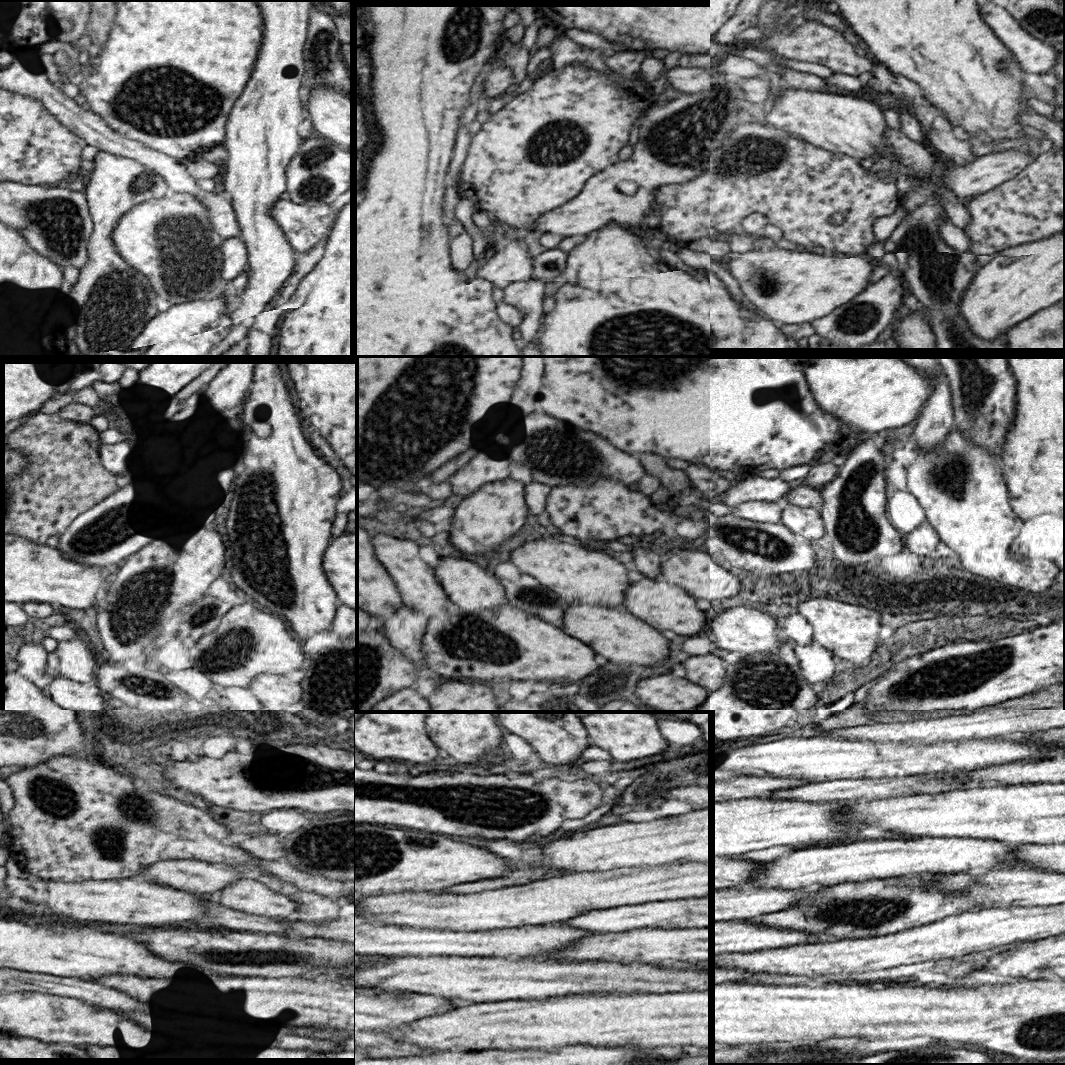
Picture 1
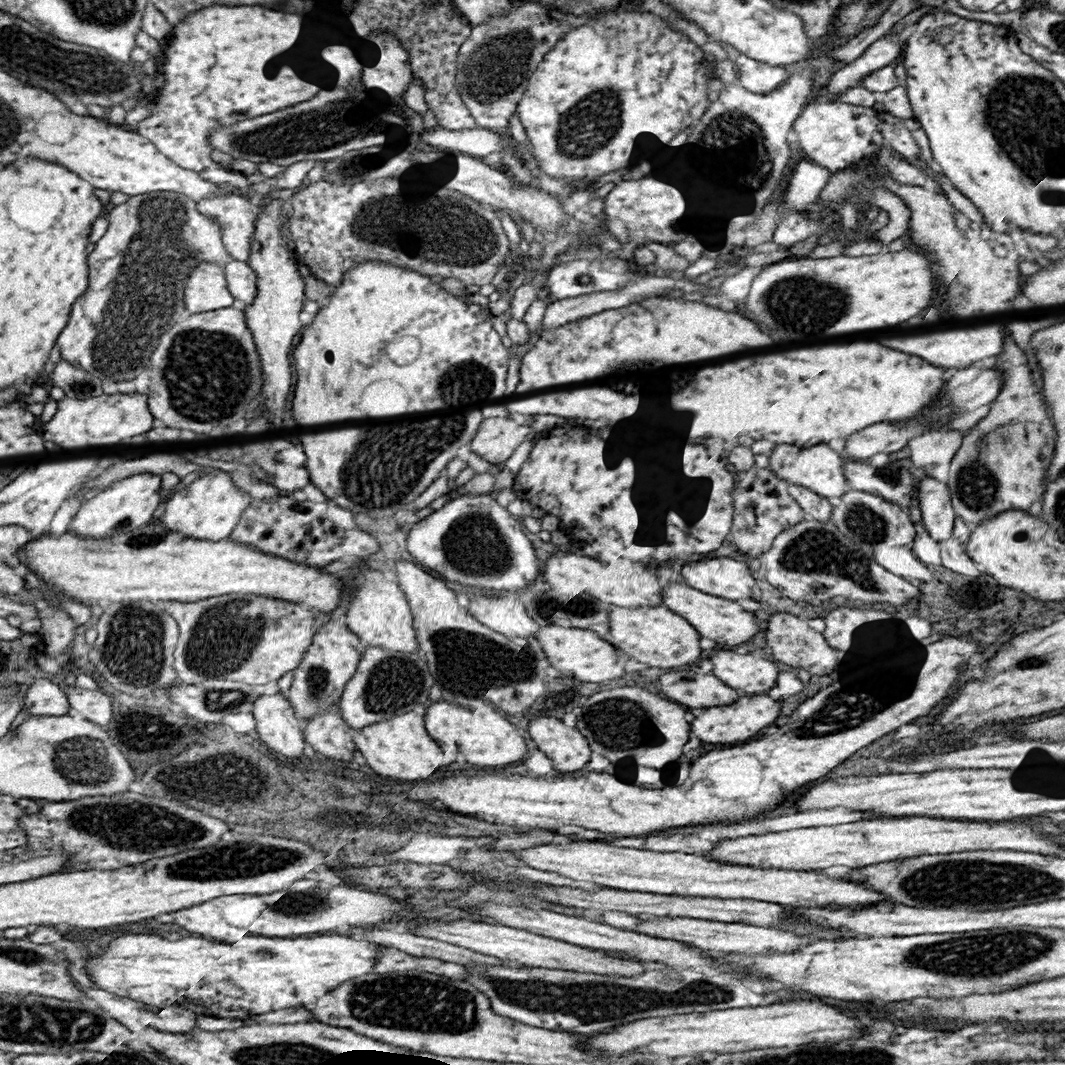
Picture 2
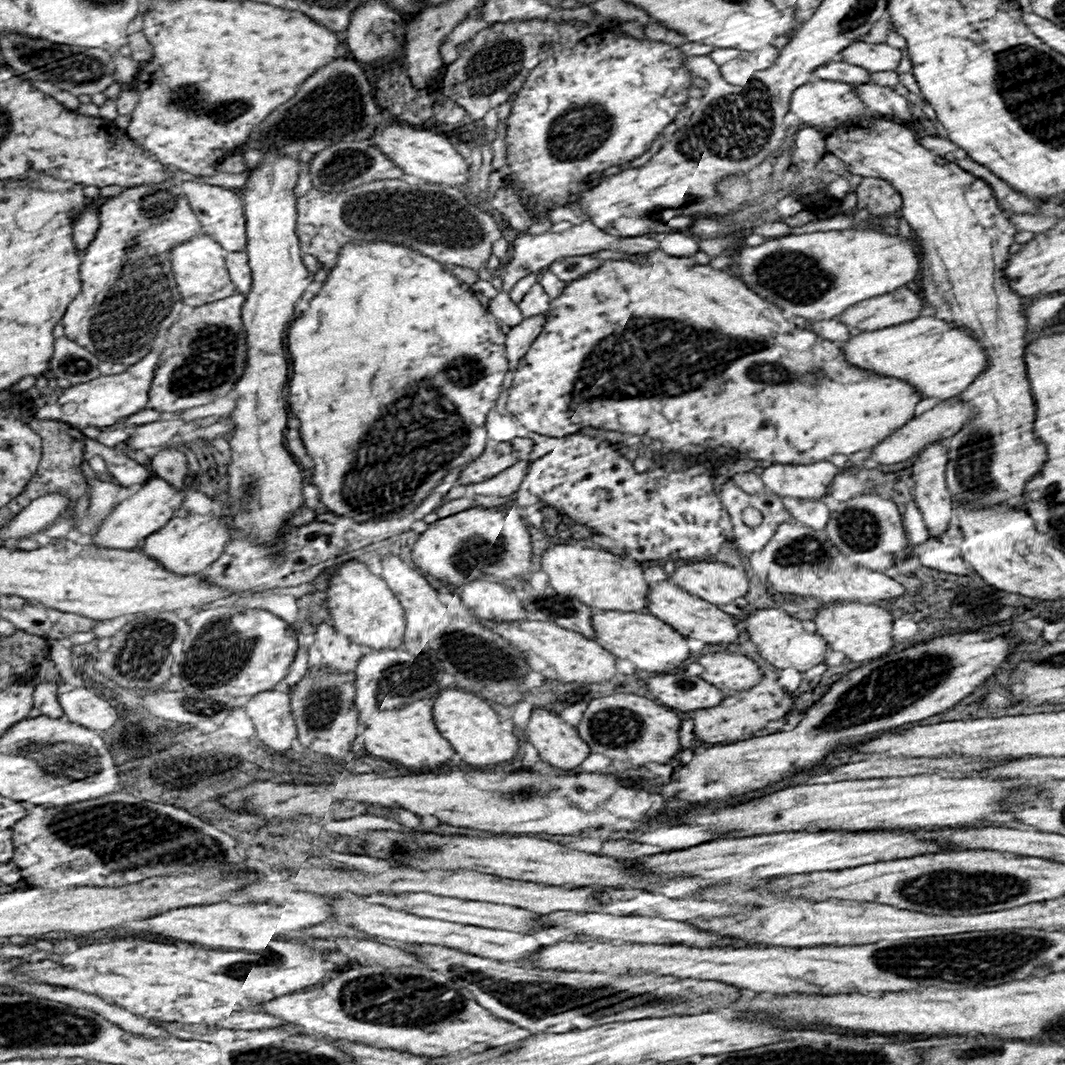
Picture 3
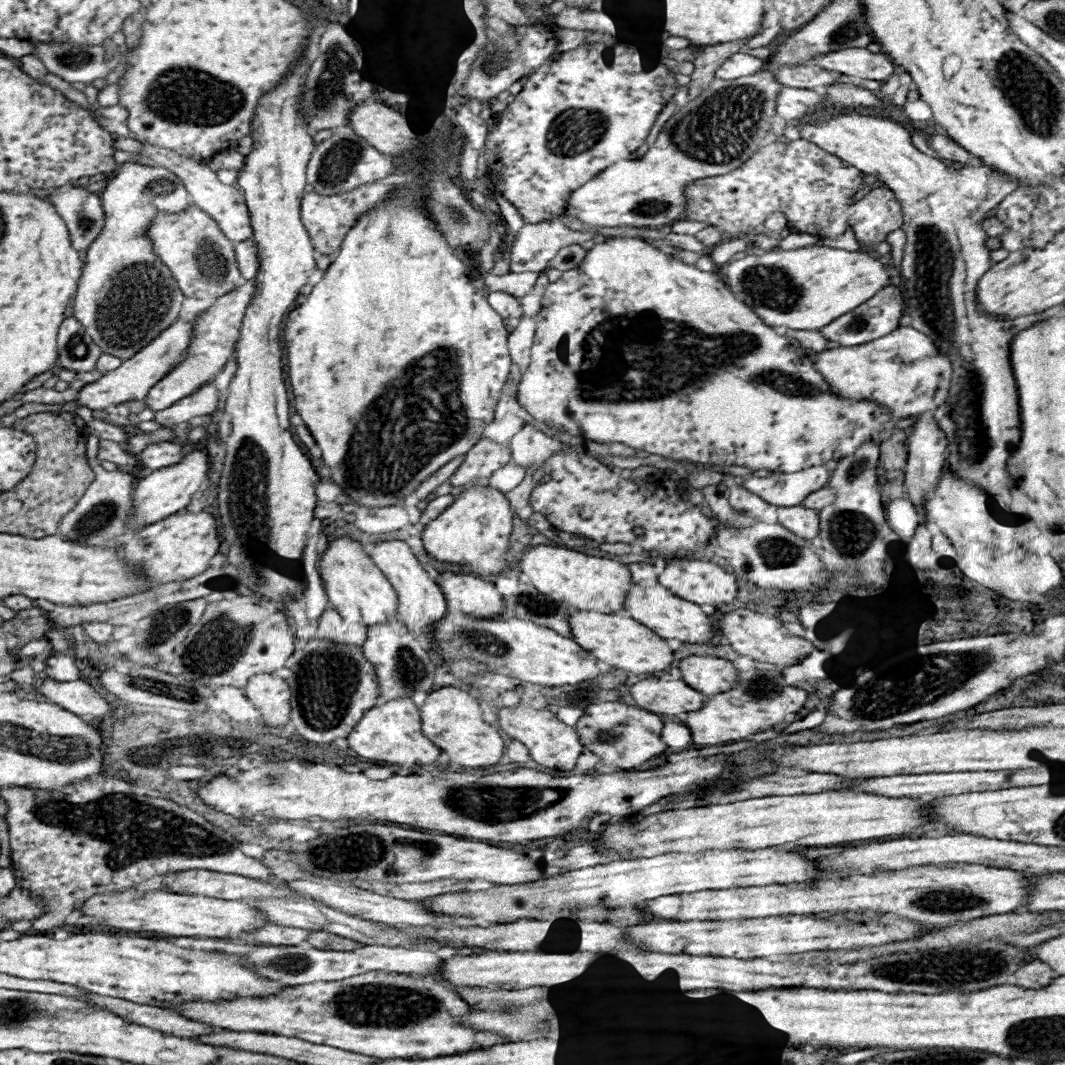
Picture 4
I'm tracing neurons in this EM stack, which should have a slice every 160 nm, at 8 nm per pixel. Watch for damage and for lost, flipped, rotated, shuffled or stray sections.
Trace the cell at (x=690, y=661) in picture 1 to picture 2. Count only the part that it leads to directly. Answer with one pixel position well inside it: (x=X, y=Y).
(x=749, y=674)

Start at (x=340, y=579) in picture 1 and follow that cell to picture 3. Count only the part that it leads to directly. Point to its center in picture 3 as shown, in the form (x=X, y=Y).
(x=360, y=606)

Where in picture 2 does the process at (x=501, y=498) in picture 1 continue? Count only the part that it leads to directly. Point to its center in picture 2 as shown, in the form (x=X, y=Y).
(x=473, y=541)

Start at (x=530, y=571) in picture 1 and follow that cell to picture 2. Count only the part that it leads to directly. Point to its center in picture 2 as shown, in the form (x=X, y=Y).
(x=618, y=582)

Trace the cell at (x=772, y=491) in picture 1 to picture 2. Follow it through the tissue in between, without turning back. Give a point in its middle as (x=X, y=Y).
(x=817, y=468)

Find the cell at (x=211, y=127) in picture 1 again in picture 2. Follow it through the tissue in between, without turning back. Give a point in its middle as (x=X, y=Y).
(x=231, y=63)

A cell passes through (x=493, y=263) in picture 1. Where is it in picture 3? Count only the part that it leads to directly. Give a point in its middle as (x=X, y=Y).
(x=531, y=254)

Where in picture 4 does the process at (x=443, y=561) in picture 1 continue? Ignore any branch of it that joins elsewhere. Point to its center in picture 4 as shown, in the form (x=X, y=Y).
(x=471, y=595)

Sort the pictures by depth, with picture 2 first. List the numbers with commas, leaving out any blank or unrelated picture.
2, 3, 4, 1

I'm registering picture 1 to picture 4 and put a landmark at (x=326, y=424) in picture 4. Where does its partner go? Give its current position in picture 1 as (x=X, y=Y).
(x=342, y=431)

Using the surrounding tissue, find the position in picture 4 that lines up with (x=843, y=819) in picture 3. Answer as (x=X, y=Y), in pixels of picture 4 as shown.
(x=839, y=827)

